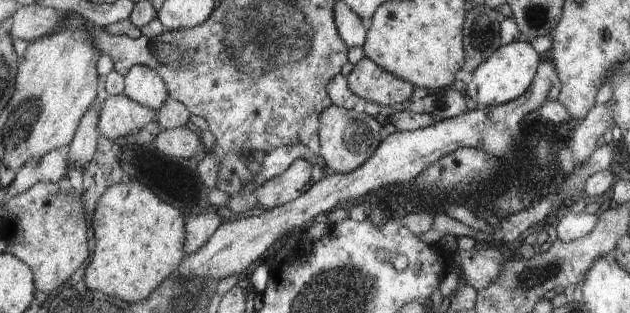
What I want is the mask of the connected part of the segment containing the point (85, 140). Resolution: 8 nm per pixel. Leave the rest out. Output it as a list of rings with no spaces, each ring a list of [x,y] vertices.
[[[94,105],[90,107],[90,113],[82,117],[81,125],[69,145],[68,161],[72,165],[78,163],[84,169],[92,161],[98,138],[101,136],[101,131],[98,129],[98,117],[100,117],[100,106],[94,107]]]

